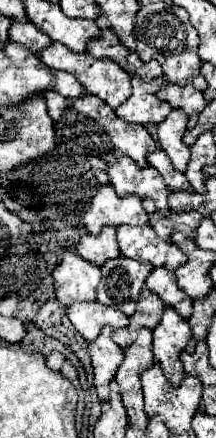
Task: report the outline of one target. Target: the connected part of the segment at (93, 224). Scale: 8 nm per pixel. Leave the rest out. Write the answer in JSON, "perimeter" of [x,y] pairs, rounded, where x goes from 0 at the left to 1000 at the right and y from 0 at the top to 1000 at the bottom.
{"perimeter":[[[509,420],[463,425],[417,461],[407,484],[380,489],[389,516],[417,534],[463,534],[481,516],[676,516],[685,489],[657,475],[657,457],[630,447],[556,452]]]}

